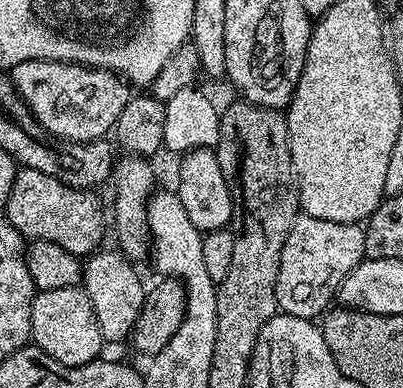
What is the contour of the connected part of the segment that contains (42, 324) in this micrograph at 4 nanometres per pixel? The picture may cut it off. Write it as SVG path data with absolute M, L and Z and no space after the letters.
M80 286L37 292L32 297L30 328L34 345L63 366L84 366L95 362L101 357L100 349L106 346L98 328L98 316L94 316L94 304L90 304L90 296Z

